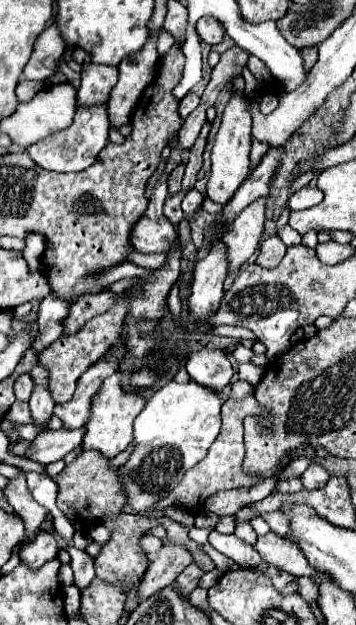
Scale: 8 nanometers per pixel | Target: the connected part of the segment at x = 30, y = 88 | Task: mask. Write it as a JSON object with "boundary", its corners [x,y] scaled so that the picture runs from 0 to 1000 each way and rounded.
{"boundary":[[[62,126],[62,130],[51,133],[51,139],[45,139],[45,155],[51,155],[51,162],[84,162],[118,139],[124,139],[124,133]]]}

